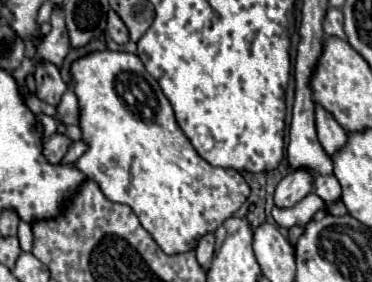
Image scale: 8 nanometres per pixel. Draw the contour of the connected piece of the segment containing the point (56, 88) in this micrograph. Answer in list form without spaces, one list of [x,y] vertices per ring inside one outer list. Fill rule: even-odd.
[[[44,62],[34,72],[34,78],[36,78],[36,94],[38,94],[38,98],[52,104],[52,106],[58,106],[60,100],[62,100],[62,94],[68,88],[66,82],[60,76],[60,70],[54,64]]]

